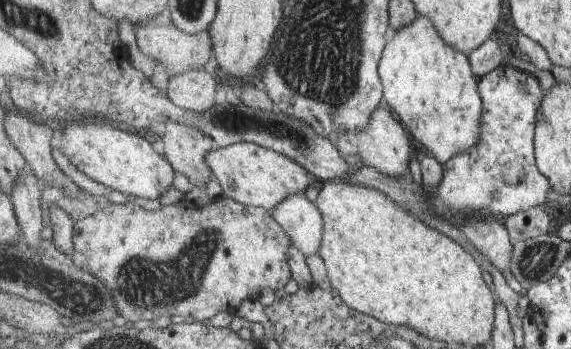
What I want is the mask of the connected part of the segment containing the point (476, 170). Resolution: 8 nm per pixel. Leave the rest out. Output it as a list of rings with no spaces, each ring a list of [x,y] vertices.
[[[501,65],[478,81],[485,111],[478,143],[468,151],[455,155],[444,165],[444,179],[438,190],[429,192],[430,209],[437,215],[451,218],[457,223],[465,220],[464,214],[483,212],[495,216],[513,216],[518,212],[540,207],[547,202],[549,192],[554,190],[551,181],[539,170],[534,153],[534,134],[537,114],[543,100],[539,79],[519,68]]]

